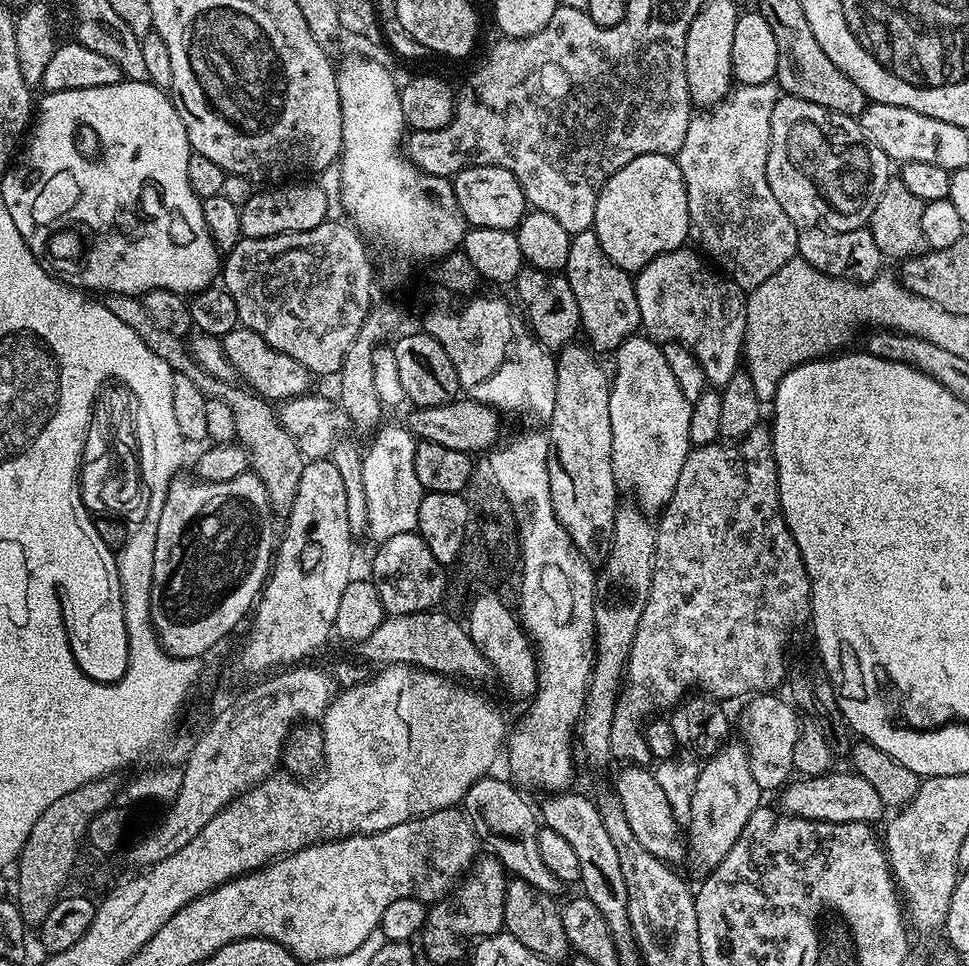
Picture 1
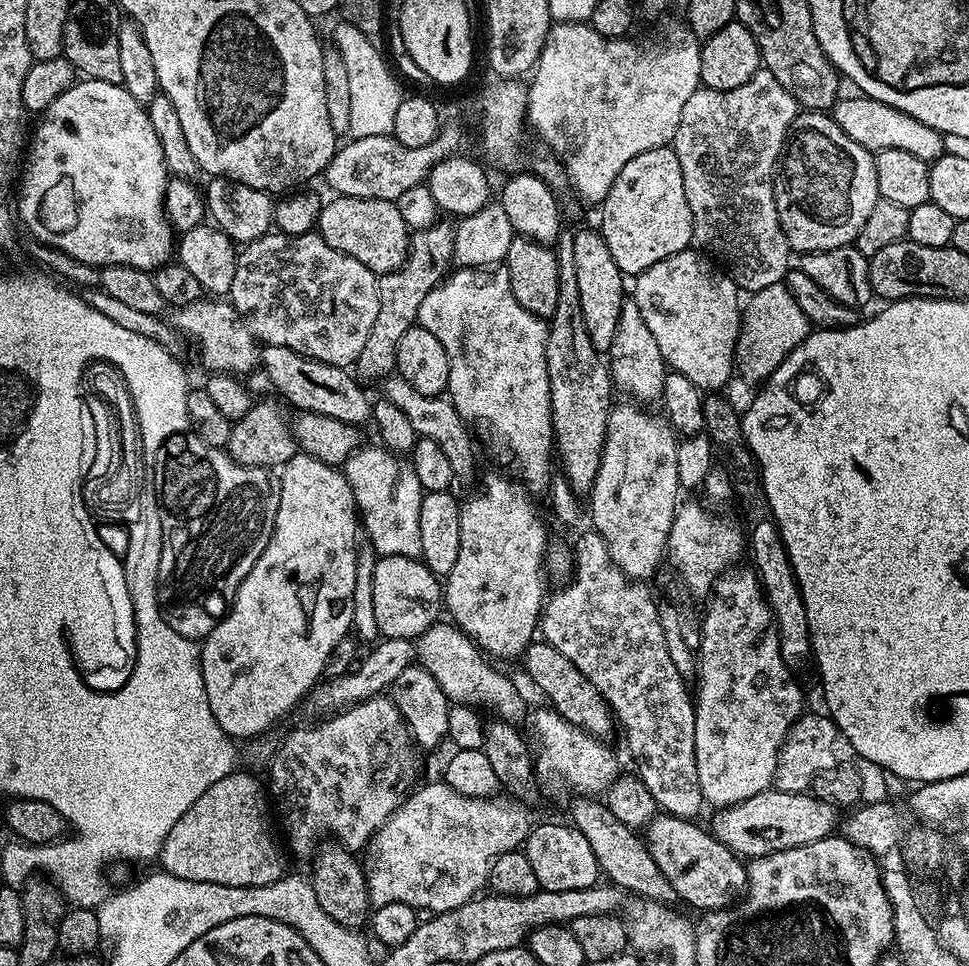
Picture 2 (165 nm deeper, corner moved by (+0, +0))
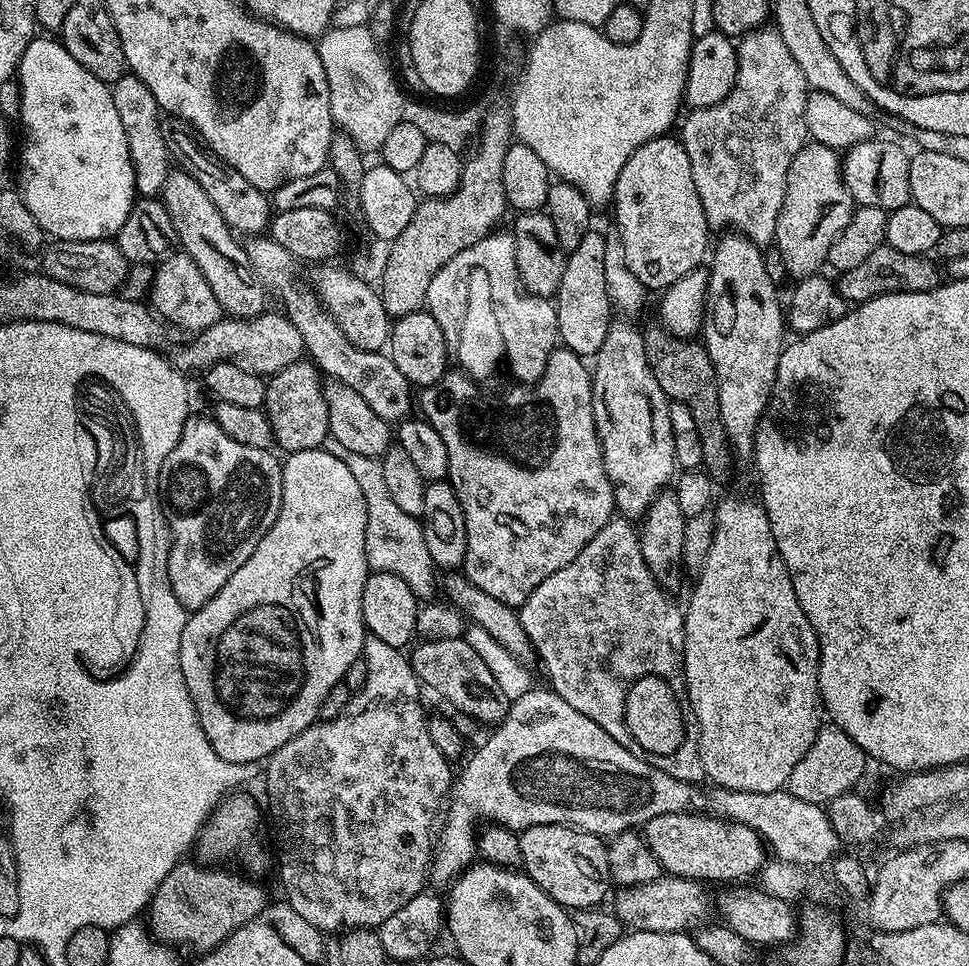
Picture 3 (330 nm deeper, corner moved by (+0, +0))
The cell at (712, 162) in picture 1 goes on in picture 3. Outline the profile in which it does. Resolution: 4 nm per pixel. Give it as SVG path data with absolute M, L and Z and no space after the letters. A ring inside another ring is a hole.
M761 26L753 28L751 32L744 33L739 37L736 44L736 57L738 58L738 74L734 86L730 90L730 94L726 94L726 98L722 98L722 102L718 102L714 106L706 106L705 108L693 108L683 117L682 123L679 125L678 139L684 145L686 150L686 158L690 158L690 174L694 174L694 190L698 190L698 198L702 202L702 210L706 214L706 222L709 229L724 228L720 230L731 230L733 233L745 236L750 242L754 242L757 246L768 246L775 241L776 223L778 222L778 214L782 210L782 198L786 186L786 174L790 168L790 162L794 158L794 154L798 150L802 150L804 145L809 143L808 127L806 126L806 98L810 91L806 78L803 77L801 67L794 62L794 56L790 54L782 40L782 35L772 26Z

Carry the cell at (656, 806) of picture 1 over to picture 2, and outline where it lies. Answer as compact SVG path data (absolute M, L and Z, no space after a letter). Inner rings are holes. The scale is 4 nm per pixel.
M656 814L646 827L646 845L655 865L666 876L670 885L677 892L681 901L692 908L700 908L701 913L713 912L719 908L731 908L743 897L748 887L748 872L746 864L735 852L718 842L705 827L699 828L692 820L683 820L677 816Z

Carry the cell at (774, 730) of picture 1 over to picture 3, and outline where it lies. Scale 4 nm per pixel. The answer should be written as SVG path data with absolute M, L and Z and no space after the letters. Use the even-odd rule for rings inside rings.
M824 726L814 738L810 750L802 754L802 762L794 766L794 774L790 774L786 791L794 794L794 798L802 798L802 802L827 806L832 799L857 787L855 784L863 778L867 764L870 764L869 757L856 745L854 738L838 727Z

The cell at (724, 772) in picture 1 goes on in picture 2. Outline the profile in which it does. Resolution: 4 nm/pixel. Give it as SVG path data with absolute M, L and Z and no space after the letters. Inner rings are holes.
M740 567L725 572L707 597L708 609L702 612L700 651L696 661L694 750L698 782L702 786L705 805L716 810L731 808L773 787L780 747L794 722L805 711L804 696L796 685L796 676L783 662L779 652L780 636L761 588L761 579L751 567Z

